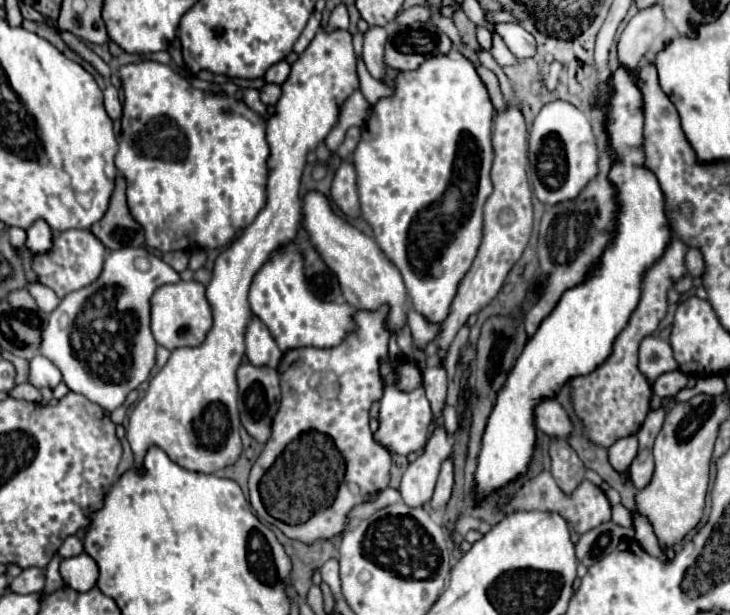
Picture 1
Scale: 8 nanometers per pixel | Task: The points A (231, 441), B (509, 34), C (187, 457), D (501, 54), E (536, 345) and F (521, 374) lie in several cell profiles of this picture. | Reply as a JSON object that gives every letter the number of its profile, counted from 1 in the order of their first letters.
{"A":1,"B":2,"C":1,"D":3,"E":4,"F":4}

